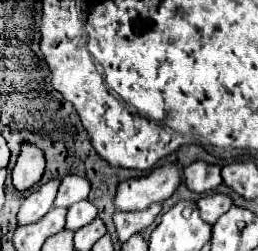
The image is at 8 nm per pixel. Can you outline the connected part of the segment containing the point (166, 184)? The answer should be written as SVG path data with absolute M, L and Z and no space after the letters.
M165 164L141 178L131 178L119 184L115 206L119 210L143 210L153 202L167 200L183 182L181 164Z

